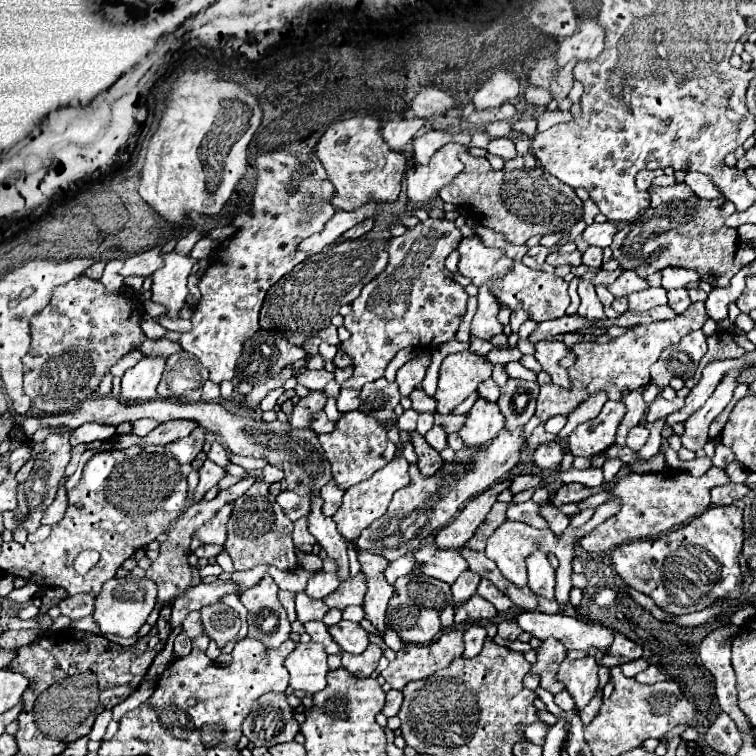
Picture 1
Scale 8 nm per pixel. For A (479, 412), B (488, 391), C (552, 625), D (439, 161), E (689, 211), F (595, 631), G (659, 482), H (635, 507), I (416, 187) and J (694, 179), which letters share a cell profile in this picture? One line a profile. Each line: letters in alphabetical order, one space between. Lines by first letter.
A
B
C F
D I
E
G H
J

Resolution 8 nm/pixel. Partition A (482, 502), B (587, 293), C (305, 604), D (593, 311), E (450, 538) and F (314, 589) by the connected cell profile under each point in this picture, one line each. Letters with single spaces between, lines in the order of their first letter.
A E
B D
C
F

